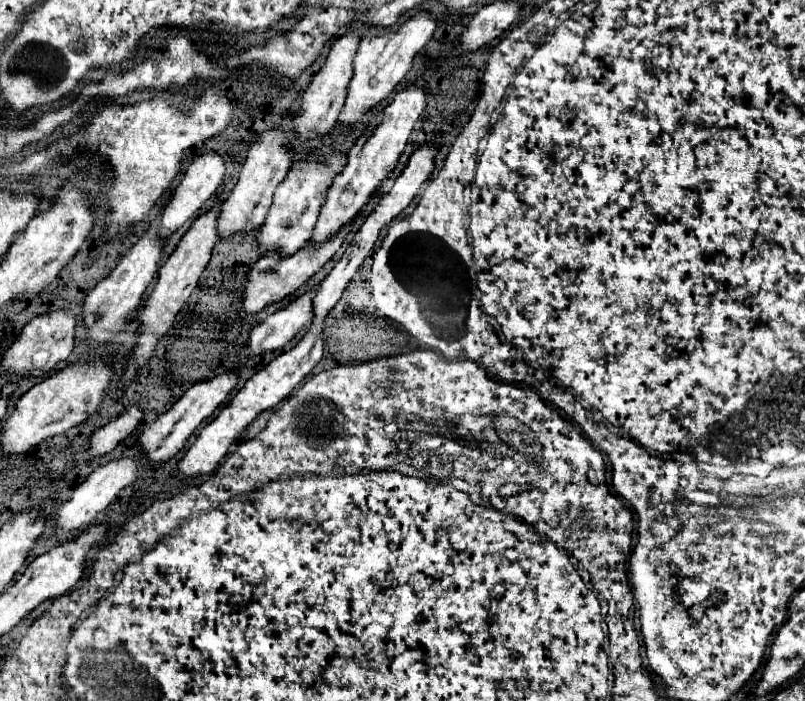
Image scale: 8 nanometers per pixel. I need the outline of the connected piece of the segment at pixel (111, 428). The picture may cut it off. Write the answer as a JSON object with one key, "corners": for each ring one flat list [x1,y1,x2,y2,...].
{"corners":[[128,407,116,421,110,421,102,429,96,429,88,443,88,455,90,457,102,457,110,453,122,439,132,435,132,431,142,423,142,409,140,407]]}

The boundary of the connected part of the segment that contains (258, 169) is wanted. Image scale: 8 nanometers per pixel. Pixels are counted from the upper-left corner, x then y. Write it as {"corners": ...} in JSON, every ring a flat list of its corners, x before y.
{"corners":[[268,129,264,131,262,139,248,149,246,163,242,165,240,179,236,187,230,191,230,195,220,205,220,217,218,217,218,233,220,239,232,239,236,233,250,233,258,227,262,227,264,217,272,205,272,195,276,187,284,181,290,165,292,165,292,153,284,147,284,143,290,141,290,133,280,129]]}

